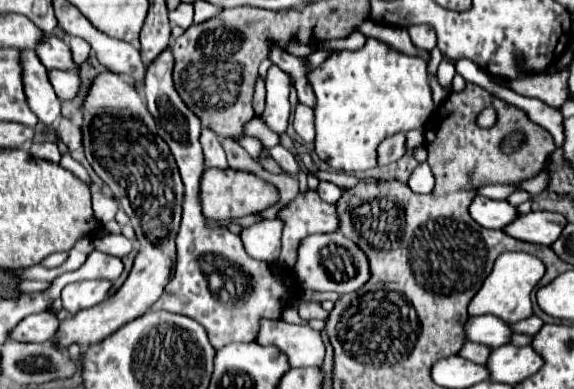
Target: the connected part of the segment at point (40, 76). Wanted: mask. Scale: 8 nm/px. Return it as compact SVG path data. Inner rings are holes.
M24 54L24 90L32 112L50 126L60 116L60 100L48 80L48 70L36 54Z

